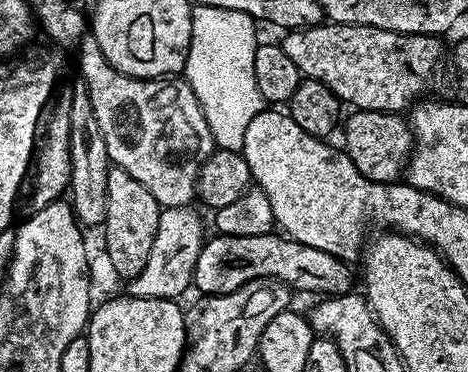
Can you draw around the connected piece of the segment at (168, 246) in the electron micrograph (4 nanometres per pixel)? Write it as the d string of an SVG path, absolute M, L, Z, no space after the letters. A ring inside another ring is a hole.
M165 206L160 211L158 220L158 232L154 236L154 248L150 248L150 260L146 262L146 268L137 278L127 283L127 293L133 298L171 298L179 299L179 294L184 294L193 285L192 277L198 264L198 256L204 248L206 233L204 234L204 222L195 214L192 206Z

